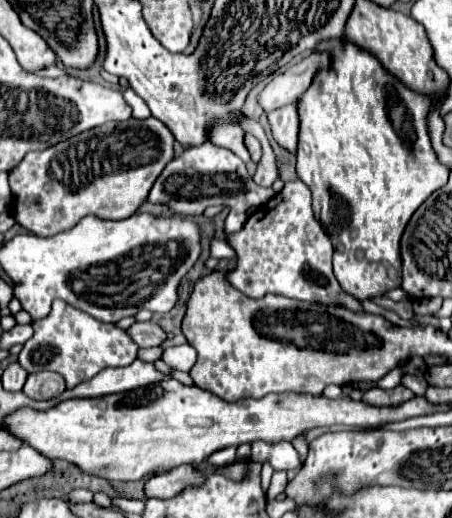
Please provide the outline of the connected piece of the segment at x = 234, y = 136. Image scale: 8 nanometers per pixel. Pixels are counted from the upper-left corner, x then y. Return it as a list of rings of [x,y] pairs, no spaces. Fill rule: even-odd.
[[[217,121],[209,133],[211,143],[235,151],[243,161],[251,161],[243,137],[245,137],[243,129],[237,123],[227,123],[227,121]]]

